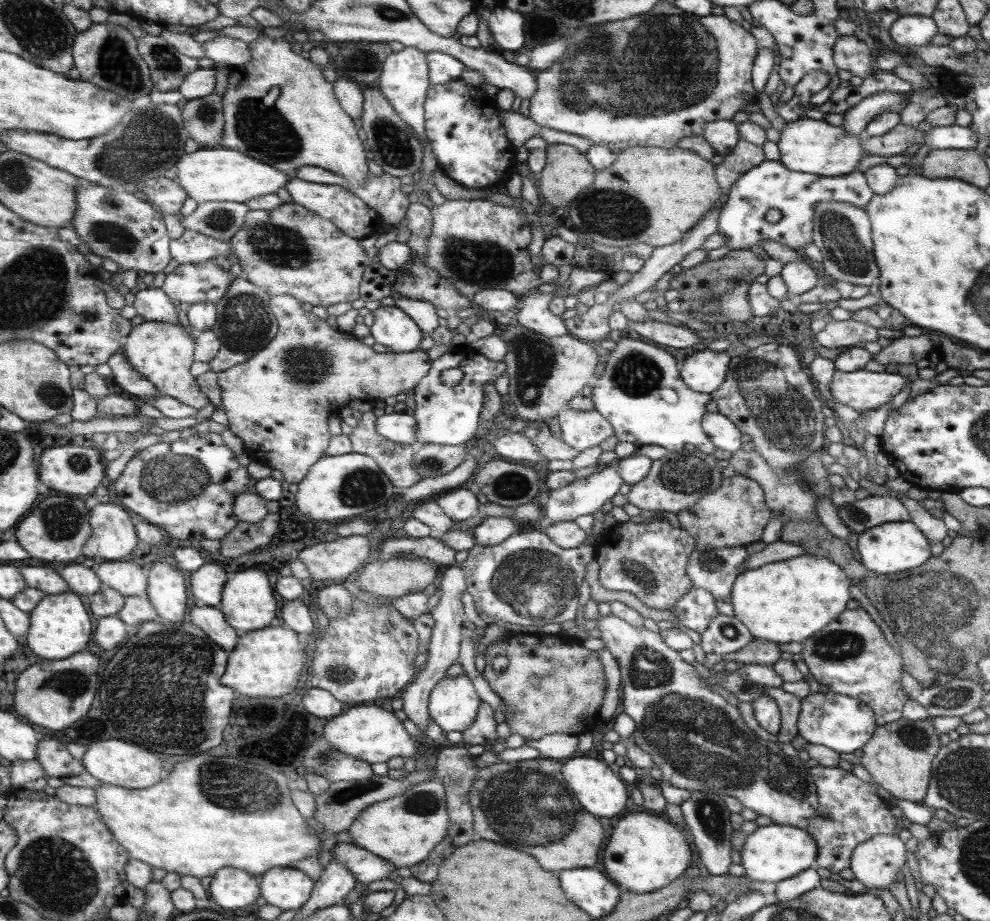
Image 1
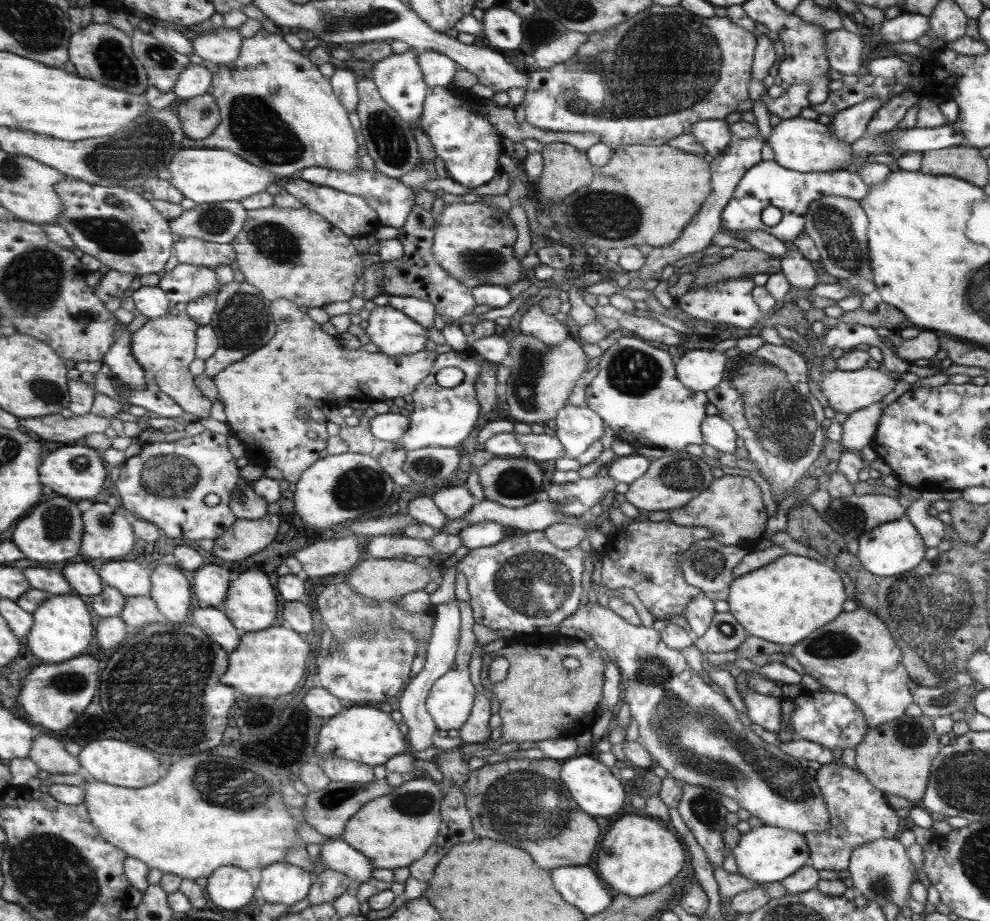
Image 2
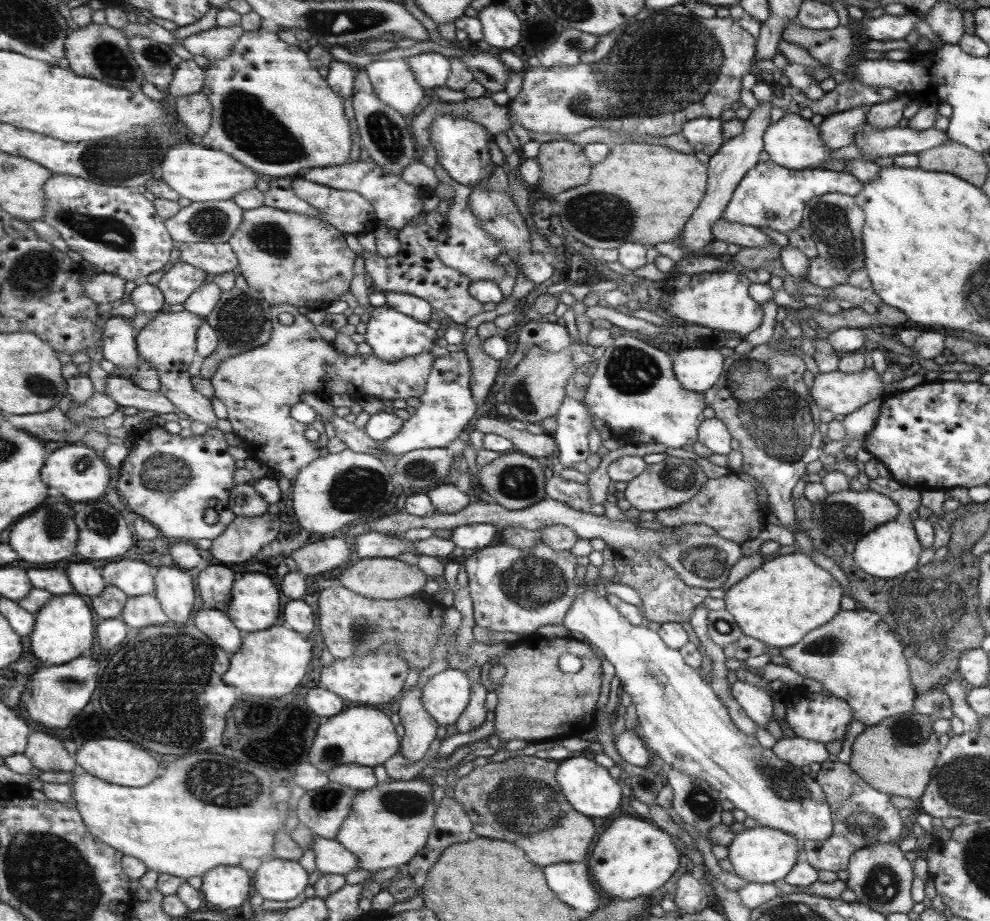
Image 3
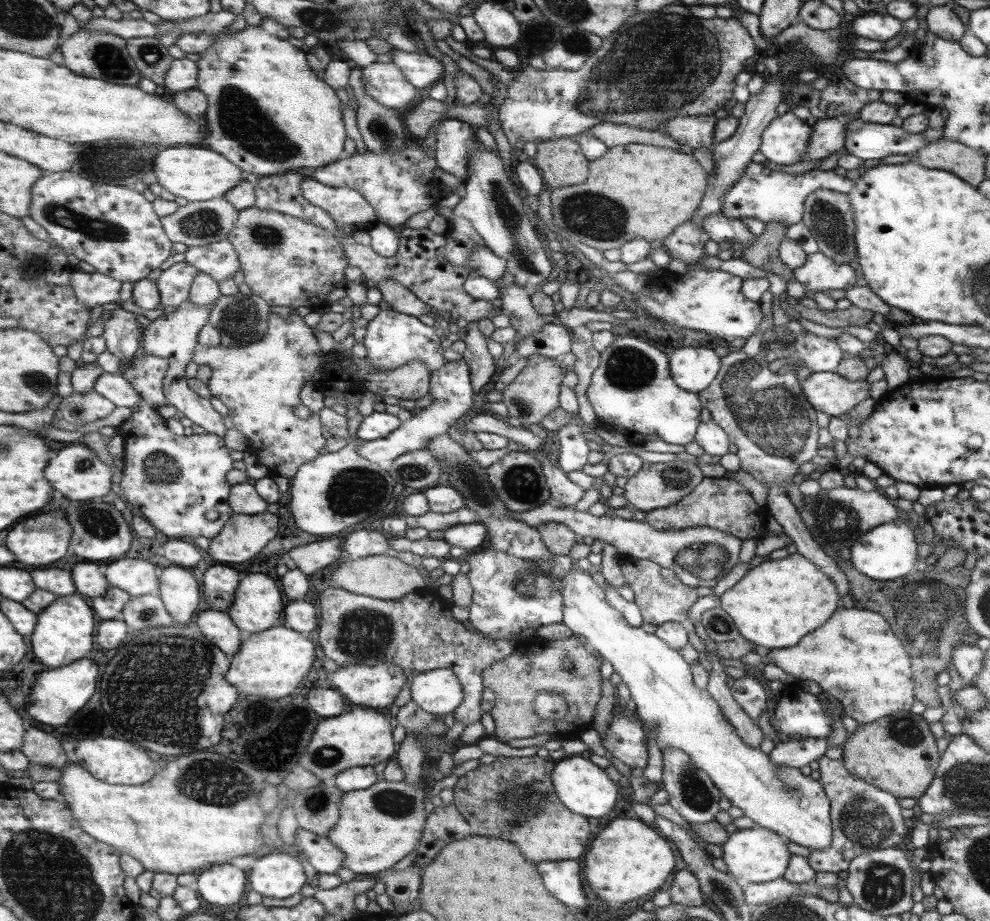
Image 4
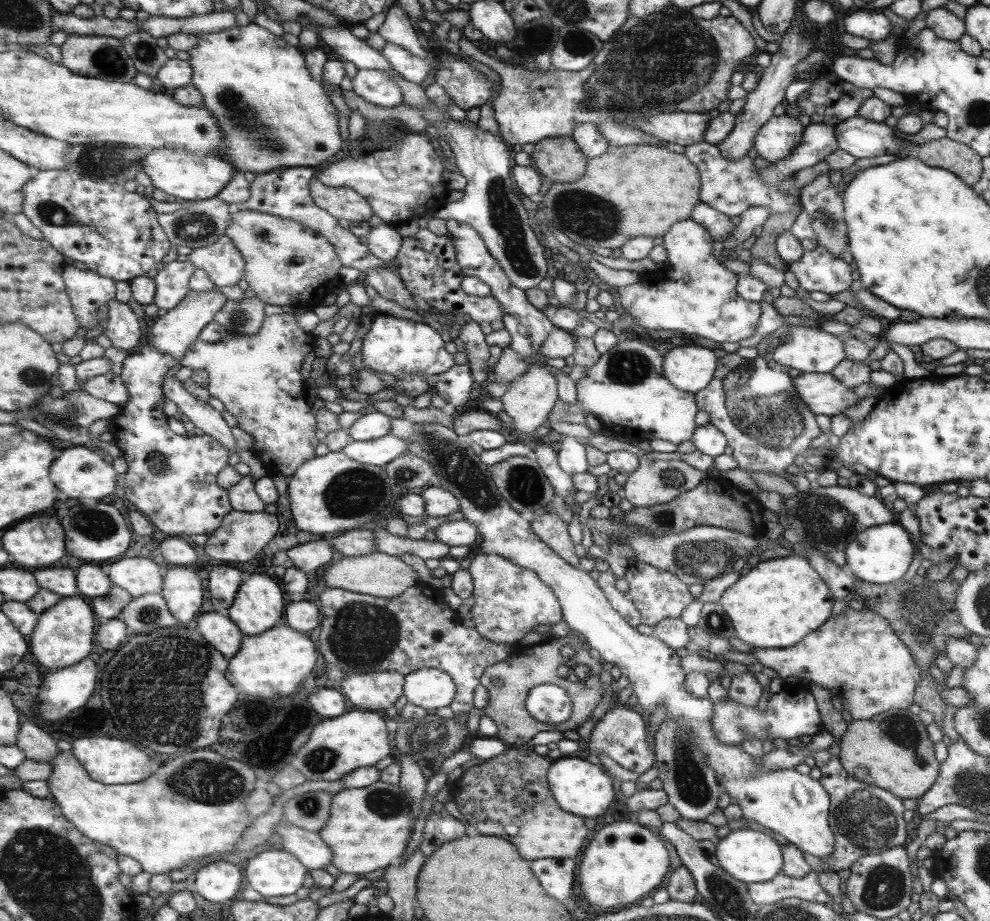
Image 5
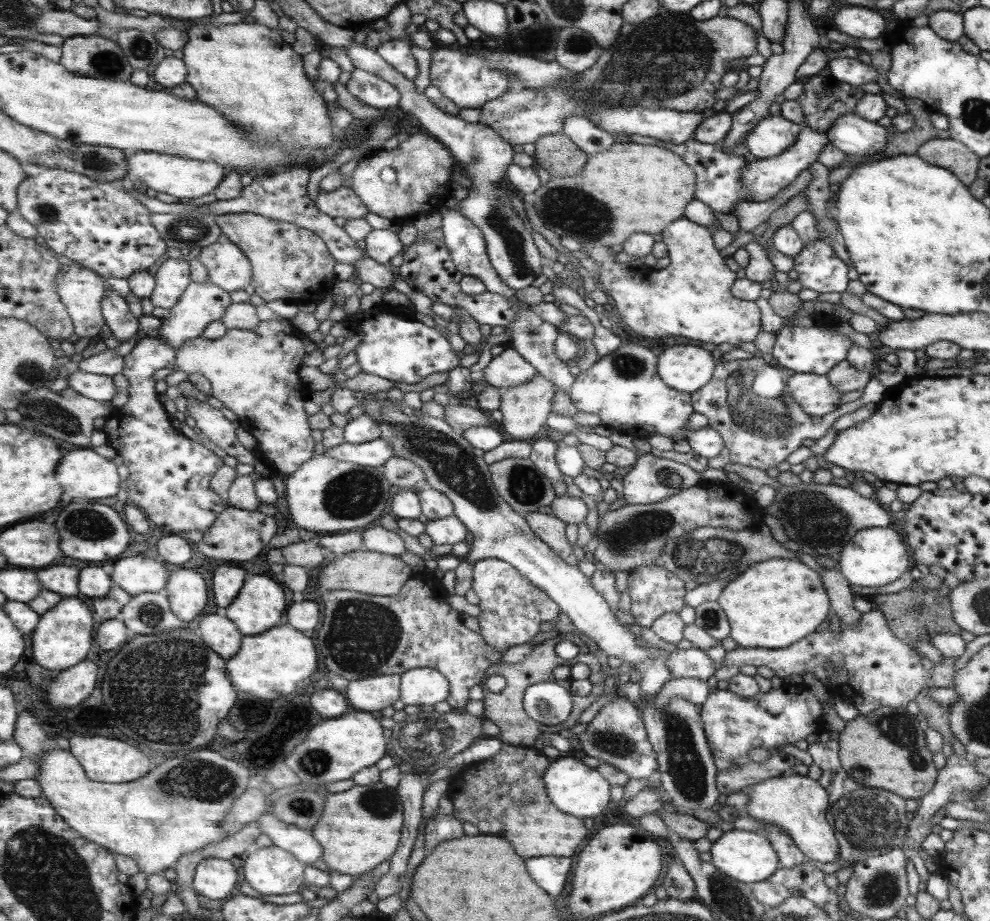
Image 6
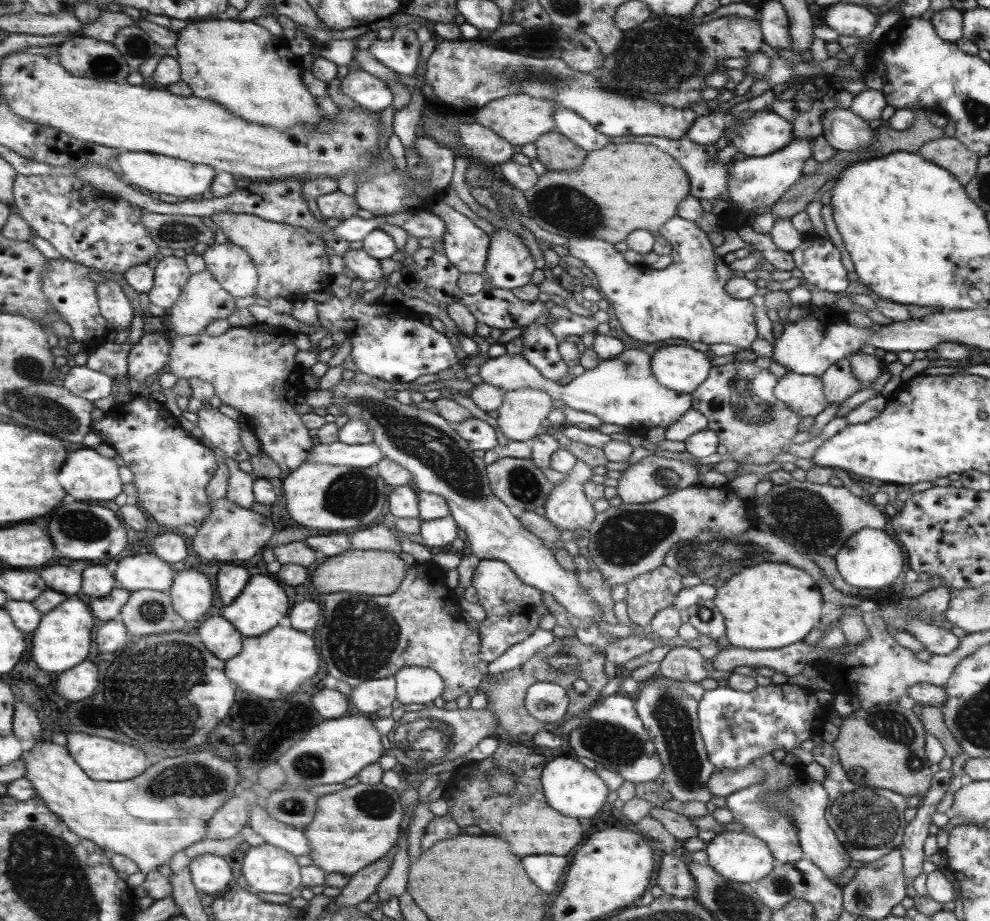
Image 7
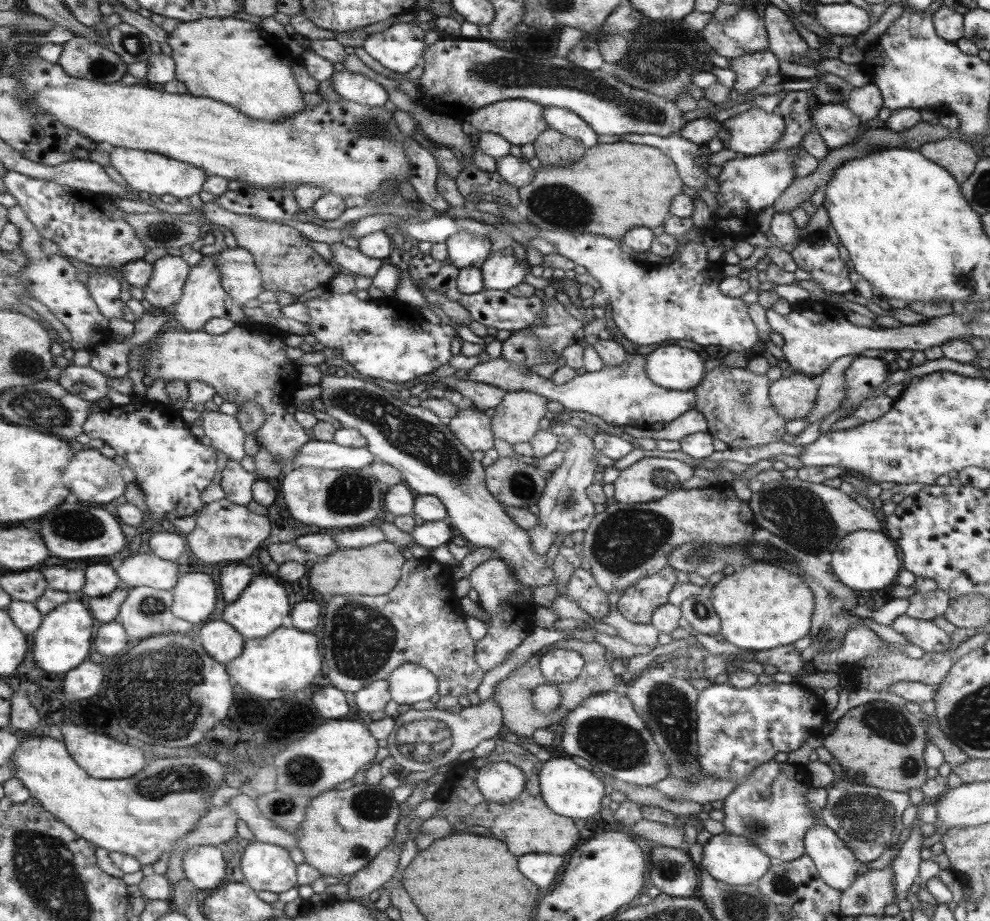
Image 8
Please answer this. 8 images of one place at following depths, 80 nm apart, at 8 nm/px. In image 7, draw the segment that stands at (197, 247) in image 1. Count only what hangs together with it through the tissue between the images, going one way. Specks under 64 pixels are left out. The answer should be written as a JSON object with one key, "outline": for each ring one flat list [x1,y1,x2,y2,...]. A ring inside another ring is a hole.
{"outline":[[230,241,209,246,203,256,208,270,235,298,257,295,260,276,257,265,246,249]]}

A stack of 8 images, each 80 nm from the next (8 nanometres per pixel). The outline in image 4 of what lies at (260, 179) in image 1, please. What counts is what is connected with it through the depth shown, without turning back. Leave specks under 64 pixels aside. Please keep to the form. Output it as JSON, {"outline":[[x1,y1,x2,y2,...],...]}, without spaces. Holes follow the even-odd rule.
{"outline":[[177,146,161,148,154,158,154,173,159,185,190,202,225,197,245,180,246,173,226,156,207,146]]}

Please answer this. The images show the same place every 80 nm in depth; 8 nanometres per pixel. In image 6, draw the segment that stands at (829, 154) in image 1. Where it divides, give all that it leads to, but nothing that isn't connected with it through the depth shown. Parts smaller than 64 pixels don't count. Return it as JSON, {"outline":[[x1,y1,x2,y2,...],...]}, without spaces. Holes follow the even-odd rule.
{"outline":[[779,114,769,115,755,124,744,136,743,146,757,159,780,155,793,144,802,131,800,125,784,120]]}

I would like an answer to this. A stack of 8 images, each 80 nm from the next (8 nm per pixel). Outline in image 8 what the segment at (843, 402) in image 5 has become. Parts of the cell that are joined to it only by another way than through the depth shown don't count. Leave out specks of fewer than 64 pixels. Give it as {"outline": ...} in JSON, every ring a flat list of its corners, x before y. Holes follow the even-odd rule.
{"outline":[[784,372,771,383,769,397,776,415,783,420,804,418,816,397,817,385,805,375]]}

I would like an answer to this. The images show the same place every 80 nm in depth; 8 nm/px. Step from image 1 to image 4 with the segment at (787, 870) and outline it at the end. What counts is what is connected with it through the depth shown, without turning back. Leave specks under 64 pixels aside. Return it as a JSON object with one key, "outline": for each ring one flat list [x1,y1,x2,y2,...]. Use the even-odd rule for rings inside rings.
{"outline":[[754,825,748,829,737,829,721,845,721,860,727,867,726,872,740,883,761,884,785,874,789,866,790,853,785,847,787,840,766,828]]}

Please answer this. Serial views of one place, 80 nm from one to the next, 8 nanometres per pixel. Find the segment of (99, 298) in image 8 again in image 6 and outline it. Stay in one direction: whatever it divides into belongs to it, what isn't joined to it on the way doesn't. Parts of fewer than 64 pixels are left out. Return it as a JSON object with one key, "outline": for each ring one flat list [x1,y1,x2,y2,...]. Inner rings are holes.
{"outline":[[109,289,105,293,102,300,102,313,113,338,119,340,119,344,133,336,140,338,143,335,139,330,139,320,131,313,129,302,119,292]]}

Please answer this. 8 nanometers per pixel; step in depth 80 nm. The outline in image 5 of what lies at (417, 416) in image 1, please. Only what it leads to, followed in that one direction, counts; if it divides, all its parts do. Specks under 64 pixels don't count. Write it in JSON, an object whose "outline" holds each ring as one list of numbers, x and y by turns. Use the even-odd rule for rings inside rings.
{"outline":[[455,364,445,372,439,374,437,383,434,384,436,394,447,401,443,409,446,413,454,414,454,408,461,408,467,402,467,394,471,390,471,375,469,367,463,364],[393,433,375,440,351,441,341,452,363,464,386,467,395,458,403,454,406,444]]}

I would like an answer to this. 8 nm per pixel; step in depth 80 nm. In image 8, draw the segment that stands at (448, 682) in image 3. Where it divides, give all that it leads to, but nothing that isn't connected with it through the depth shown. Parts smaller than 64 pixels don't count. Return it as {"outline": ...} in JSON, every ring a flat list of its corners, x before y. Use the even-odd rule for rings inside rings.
{"outline":[[405,663,388,678,392,700,413,704,429,700,437,692,438,679,421,665]]}

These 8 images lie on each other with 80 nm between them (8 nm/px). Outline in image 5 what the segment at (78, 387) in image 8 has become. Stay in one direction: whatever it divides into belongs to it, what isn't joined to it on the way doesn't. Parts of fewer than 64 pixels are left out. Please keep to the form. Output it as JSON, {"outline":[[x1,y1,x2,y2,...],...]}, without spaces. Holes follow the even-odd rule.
{"outline":[[109,371,101,376,94,376,84,380,81,389,89,392,95,398,100,398,105,402,113,404,127,404,130,399,130,394,127,385,122,381,122,377,115,376]]}

